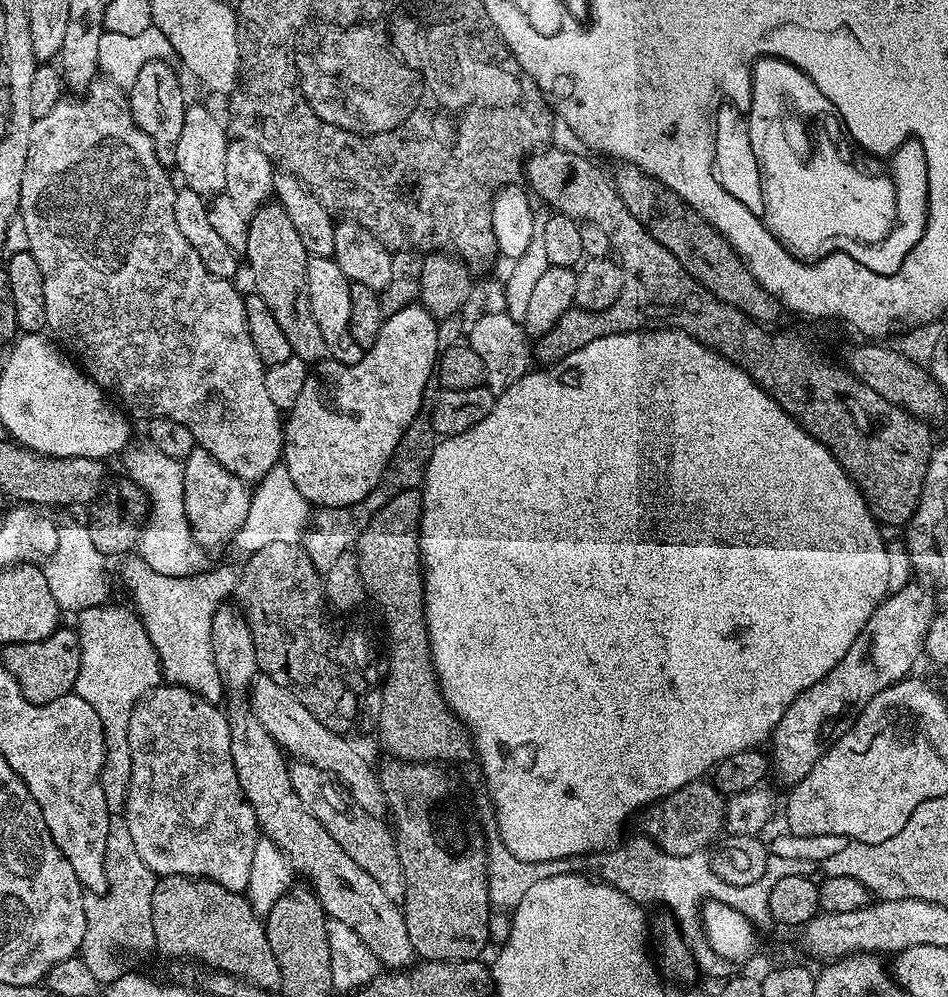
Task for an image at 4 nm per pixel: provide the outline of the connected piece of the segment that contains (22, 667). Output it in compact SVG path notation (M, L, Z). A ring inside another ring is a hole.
M61 626L54 634L38 642L3 645L2 662L8 667L10 674L18 682L22 694L31 704L49 704L69 695L75 689L82 654L80 653L79 631L69 628Z

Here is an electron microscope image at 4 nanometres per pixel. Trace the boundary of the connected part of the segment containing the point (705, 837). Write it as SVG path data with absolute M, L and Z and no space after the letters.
M704 778L695 780L682 786L682 790L651 805L646 812L648 821L645 822L643 831L661 848L676 856L703 852L711 849L725 831L725 803L725 797L716 789L715 783Z

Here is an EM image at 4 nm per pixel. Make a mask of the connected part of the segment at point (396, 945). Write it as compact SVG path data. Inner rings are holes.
M221 606L213 618L213 656L227 691L231 694L233 692L232 709L227 709L226 712L228 725L230 726L230 754L234 758L234 770L238 774L238 782L242 786L244 797L248 799L248 804L256 815L257 825L262 829L263 835L267 839L274 841L280 847L281 854L292 865L293 873L297 877L305 876L308 879L305 880L307 887L316 893L316 897L322 902L325 913L331 919L346 922L350 926L350 930L354 930L354 934L358 934L358 938L362 938L362 942L366 942L366 946L370 946L370 950L374 950L374 954L379 958L385 969L407 969L413 963L414 953L410 942L410 934L406 930L401 905L395 900L386 898L382 886L378 886L378 882L374 882L374 878L370 878L370 874L366 874L366 870L362 870L342 850L342 846L338 846L336 839L326 830L326 826L322 826L322 822L318 822L318 818L314 818L314 814L309 812L307 806L298 798L298 794L290 782L290 774L288 773L290 764L285 753L280 745L276 744L274 738L270 736L266 726L262 726L262 722L258 722L255 711L246 699L245 693L253 687L258 676L260 663L254 650L254 638L250 634L250 626L244 621L244 616L239 607L228 607Z

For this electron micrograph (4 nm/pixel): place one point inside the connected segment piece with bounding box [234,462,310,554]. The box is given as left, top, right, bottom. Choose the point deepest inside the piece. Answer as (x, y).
(278, 513)

